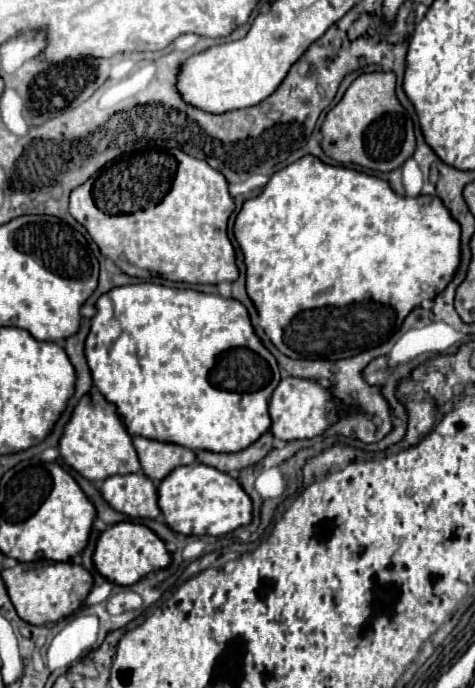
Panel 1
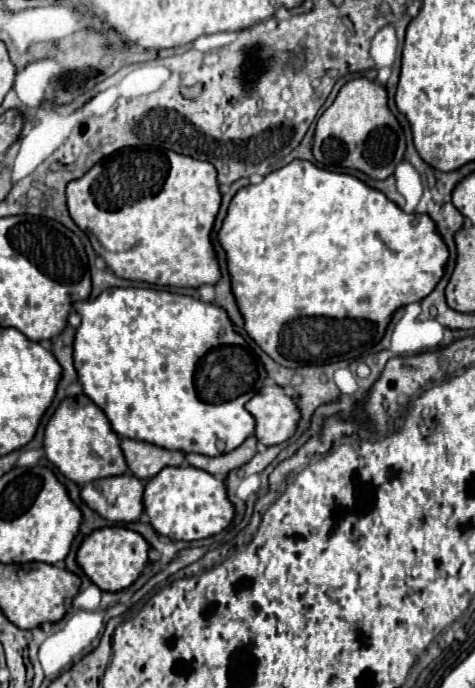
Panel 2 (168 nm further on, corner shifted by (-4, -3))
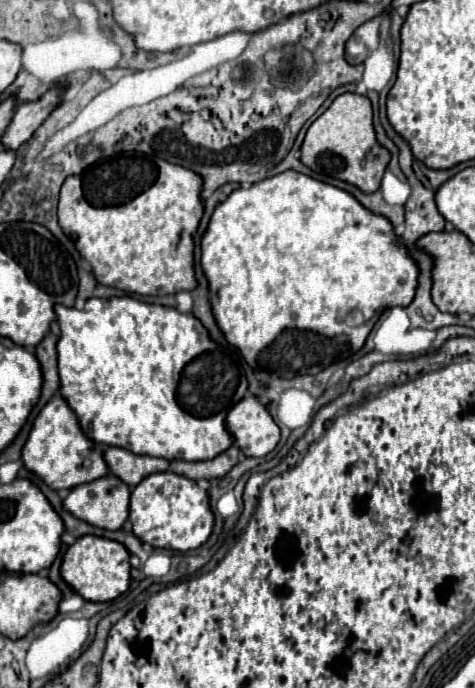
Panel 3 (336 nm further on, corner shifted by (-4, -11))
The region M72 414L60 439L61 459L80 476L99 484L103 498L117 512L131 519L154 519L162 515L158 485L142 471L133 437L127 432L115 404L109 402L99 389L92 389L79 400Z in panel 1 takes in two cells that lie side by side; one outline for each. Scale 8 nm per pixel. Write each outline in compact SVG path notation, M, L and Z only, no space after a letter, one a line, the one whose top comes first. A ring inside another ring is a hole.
M92 389L83 396L72 414L64 426L59 447L61 459L70 468L96 484L101 484L110 476L142 472L133 437L127 432L125 421L117 412L115 404L109 402L99 389Z
M143 471L110 476L99 487L106 502L131 519L154 519L162 515L158 485L147 478Z

